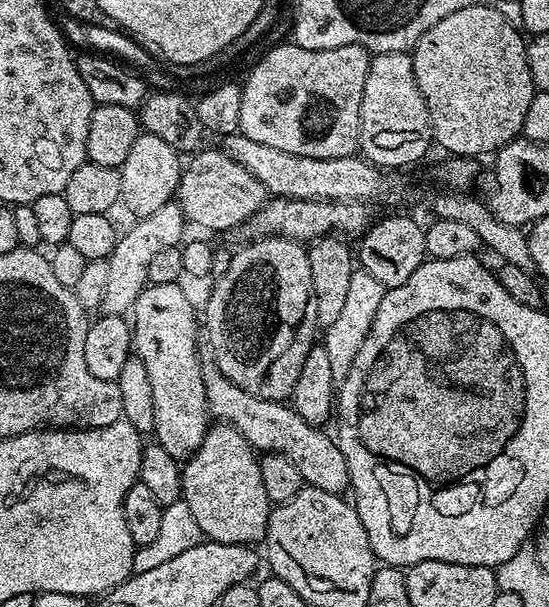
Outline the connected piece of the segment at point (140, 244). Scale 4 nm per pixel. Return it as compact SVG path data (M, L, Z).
M174 202L160 206L156 214L148 214L133 222L135 224L127 232L123 231L119 235L112 254L106 260L108 282L104 285L100 308L107 316L125 317L133 309L136 298L140 298L140 294L148 286L148 265L152 263L152 258L160 254L160 250L179 247L187 235L185 232L188 221Z

